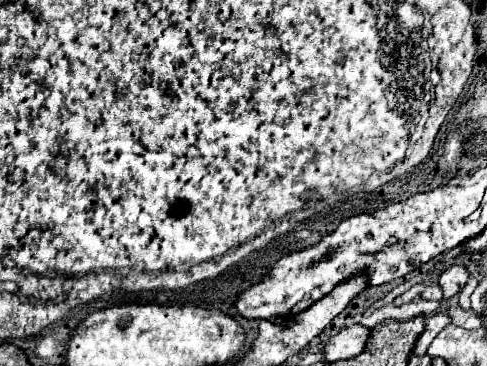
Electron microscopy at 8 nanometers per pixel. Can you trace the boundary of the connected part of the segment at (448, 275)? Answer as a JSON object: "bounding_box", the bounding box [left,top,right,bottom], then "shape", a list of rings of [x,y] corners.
{"bounding_box":[438,266,470,300],"shape":[[[452,266],[452,268],[444,270],[440,274],[440,282],[438,282],[440,288],[444,290],[444,298],[448,300],[448,298],[456,296],[466,286],[468,278],[470,278],[470,274],[468,274],[468,270],[464,266]]]}

